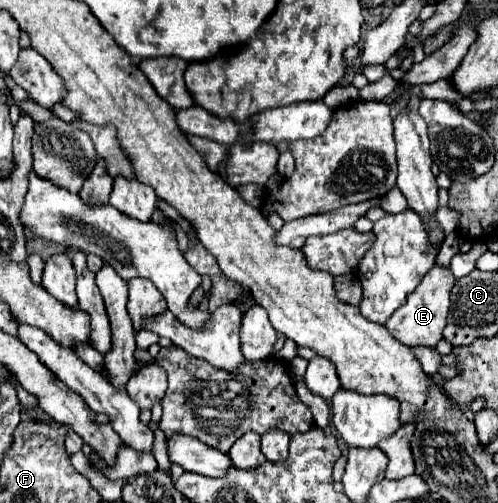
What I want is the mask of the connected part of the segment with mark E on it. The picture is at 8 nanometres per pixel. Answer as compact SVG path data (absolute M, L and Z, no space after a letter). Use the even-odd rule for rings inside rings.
M434 266L424 276L424 280L420 282L420 286L408 296L406 304L400 306L390 316L390 320L386 322L386 328L392 332L392 336L396 336L402 344L406 344L410 348L416 348L416 346L430 346L430 348L434 348L438 344L438 340L442 338L442 330L446 326L452 284L454 284L452 272L448 268Z

